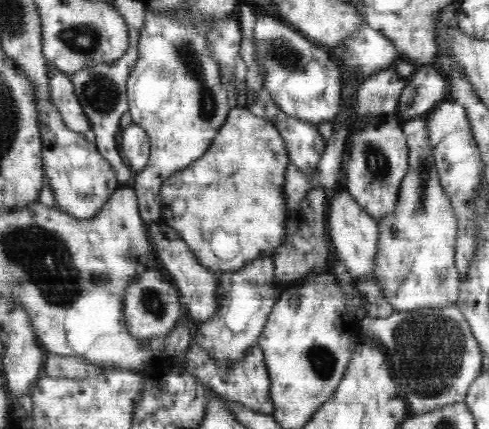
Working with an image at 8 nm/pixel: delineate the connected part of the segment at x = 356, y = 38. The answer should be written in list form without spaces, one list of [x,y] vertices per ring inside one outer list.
[[[363,19],[361,28],[353,31],[346,39],[343,39],[338,47],[339,58],[341,58],[343,66],[347,66],[347,70],[353,76],[372,77],[383,70],[394,69],[394,64],[403,58],[395,44],[383,36],[381,31],[374,30],[365,19]]]

